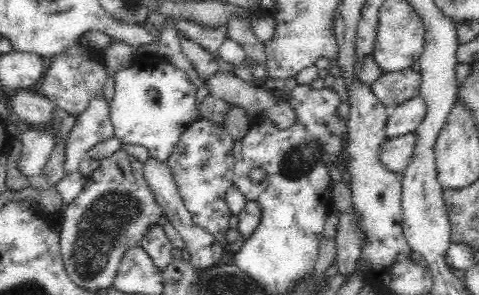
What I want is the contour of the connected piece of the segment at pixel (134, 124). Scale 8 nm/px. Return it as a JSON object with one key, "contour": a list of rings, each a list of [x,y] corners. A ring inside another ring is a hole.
{"contour":[[[150,51],[136,54],[131,65],[114,73],[115,94],[110,103],[109,112],[115,137],[124,144],[140,144],[148,148],[150,157],[168,164],[170,152],[180,140],[182,132],[196,120],[196,85],[190,81],[188,73],[178,69],[164,58],[159,58]]]}

